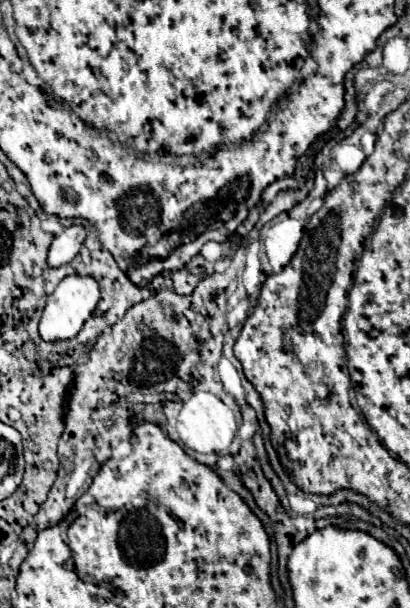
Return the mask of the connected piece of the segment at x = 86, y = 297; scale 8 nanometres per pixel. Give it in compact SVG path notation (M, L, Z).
M80 275L64 277L58 283L56 291L48 297L48 303L42 311L42 319L40 319L40 325L38 325L40 337L44 341L64 341L64 339L76 337L78 331L82 329L82 325L86 323L86 319L96 309L98 299L100 299L100 289L98 289L98 283L92 277L80 277Z

